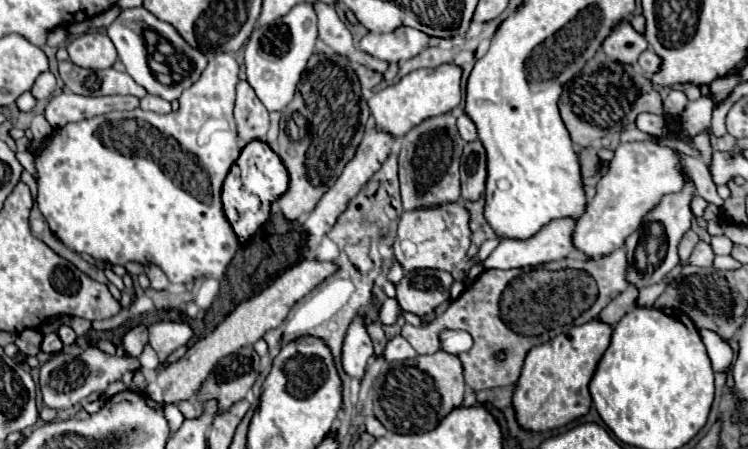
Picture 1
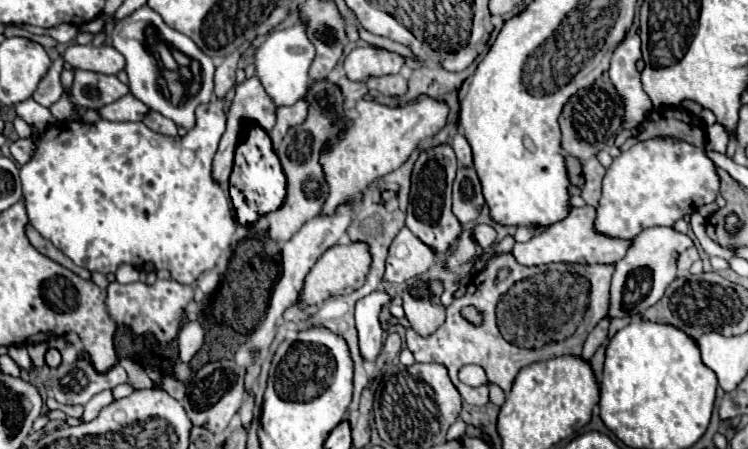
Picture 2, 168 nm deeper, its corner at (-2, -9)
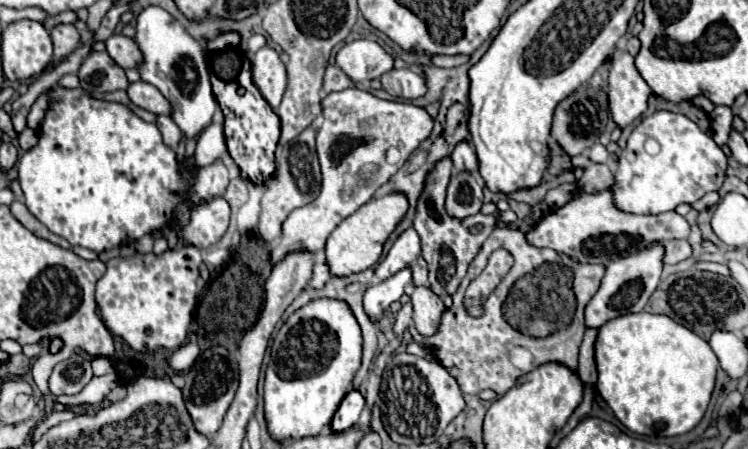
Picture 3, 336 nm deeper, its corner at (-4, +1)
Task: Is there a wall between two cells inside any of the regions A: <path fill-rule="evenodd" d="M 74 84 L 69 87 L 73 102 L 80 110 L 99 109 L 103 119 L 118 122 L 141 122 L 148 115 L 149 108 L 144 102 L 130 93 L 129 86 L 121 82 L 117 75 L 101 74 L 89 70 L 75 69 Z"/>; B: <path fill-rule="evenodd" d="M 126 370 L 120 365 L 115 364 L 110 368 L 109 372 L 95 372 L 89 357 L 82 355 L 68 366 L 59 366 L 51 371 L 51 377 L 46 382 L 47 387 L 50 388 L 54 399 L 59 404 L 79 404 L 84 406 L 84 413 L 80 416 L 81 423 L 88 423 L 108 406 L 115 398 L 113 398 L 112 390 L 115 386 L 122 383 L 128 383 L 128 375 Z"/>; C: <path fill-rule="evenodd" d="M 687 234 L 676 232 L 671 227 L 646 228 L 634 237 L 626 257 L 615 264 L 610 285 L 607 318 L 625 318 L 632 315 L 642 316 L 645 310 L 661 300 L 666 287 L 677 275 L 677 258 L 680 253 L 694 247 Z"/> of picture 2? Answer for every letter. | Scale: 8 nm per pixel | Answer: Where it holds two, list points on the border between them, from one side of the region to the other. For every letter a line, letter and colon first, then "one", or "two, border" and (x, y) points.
A: two, border (129, 93), (122, 95), (112, 103), (107, 103), (99, 109)
B: two, border (111, 391), (108, 388), (102, 389), (83, 405)
C: one

